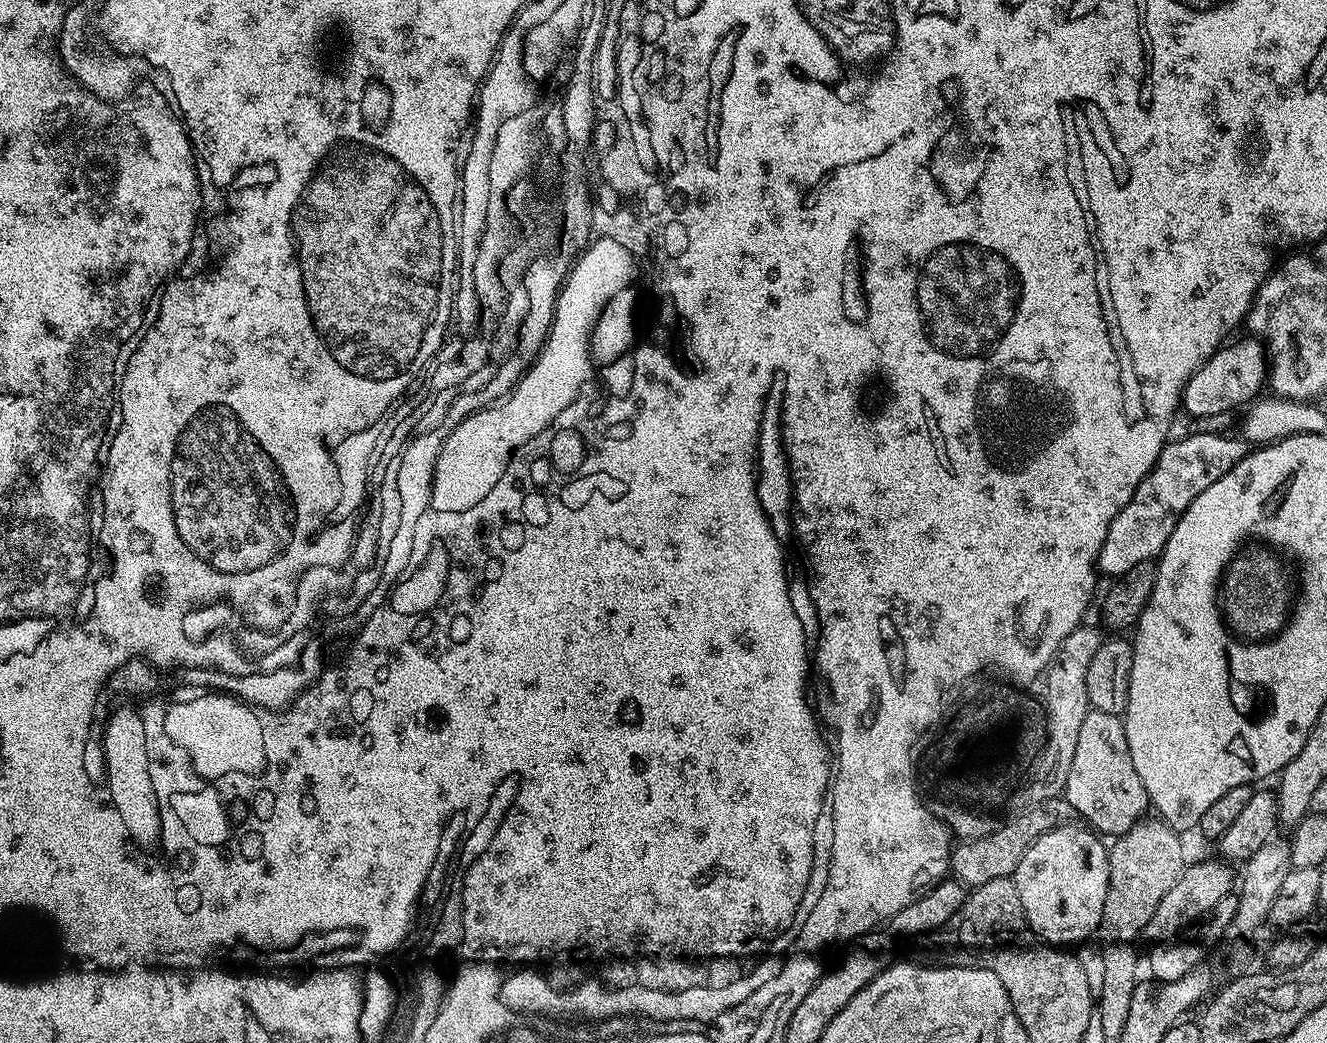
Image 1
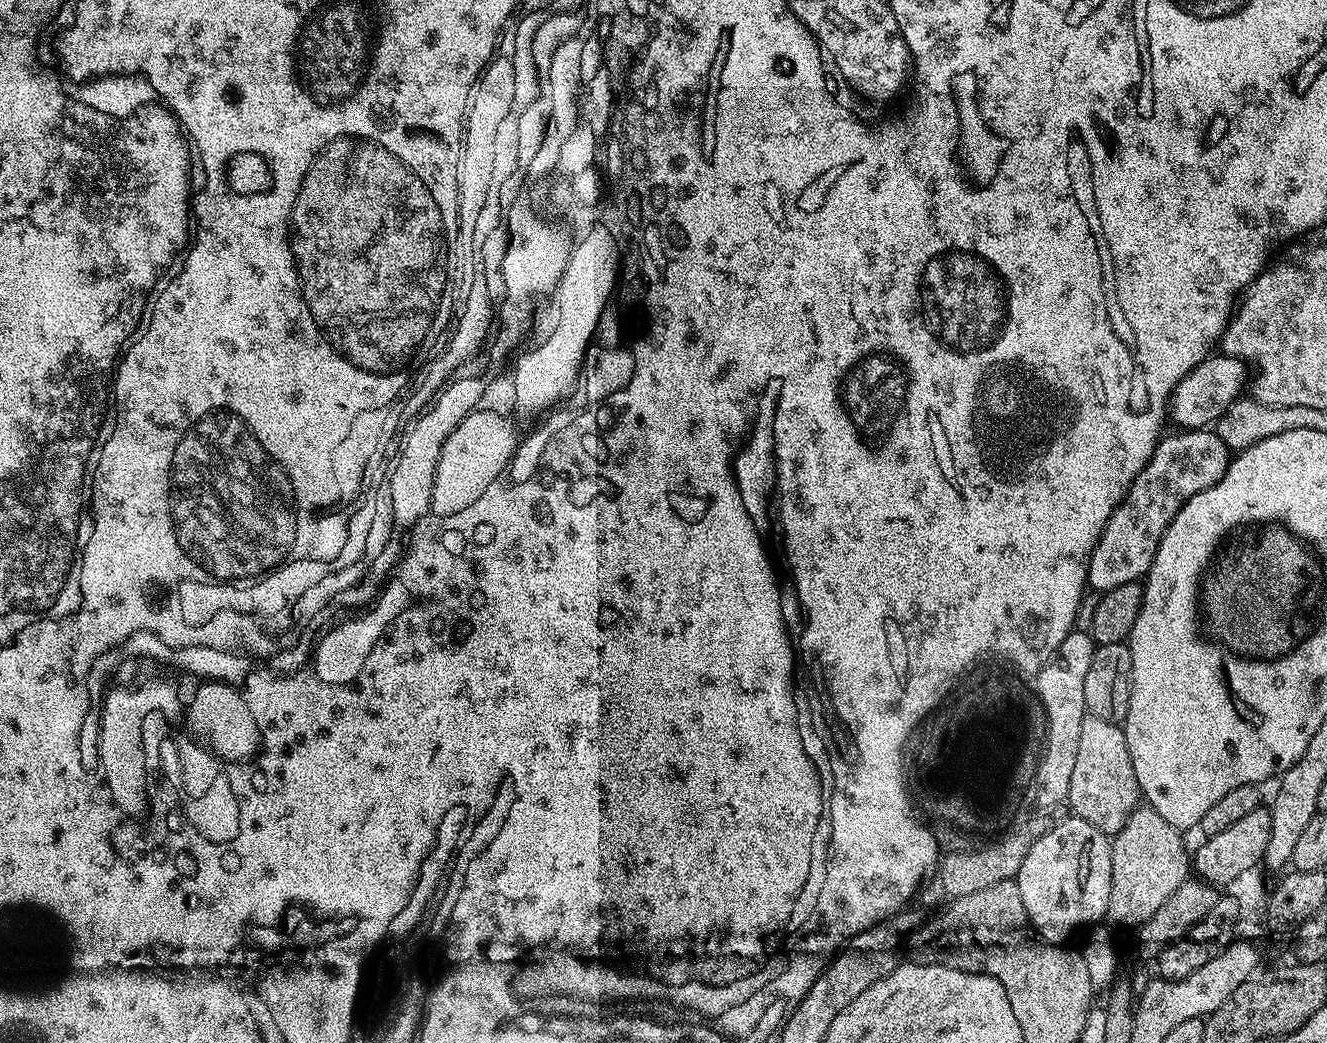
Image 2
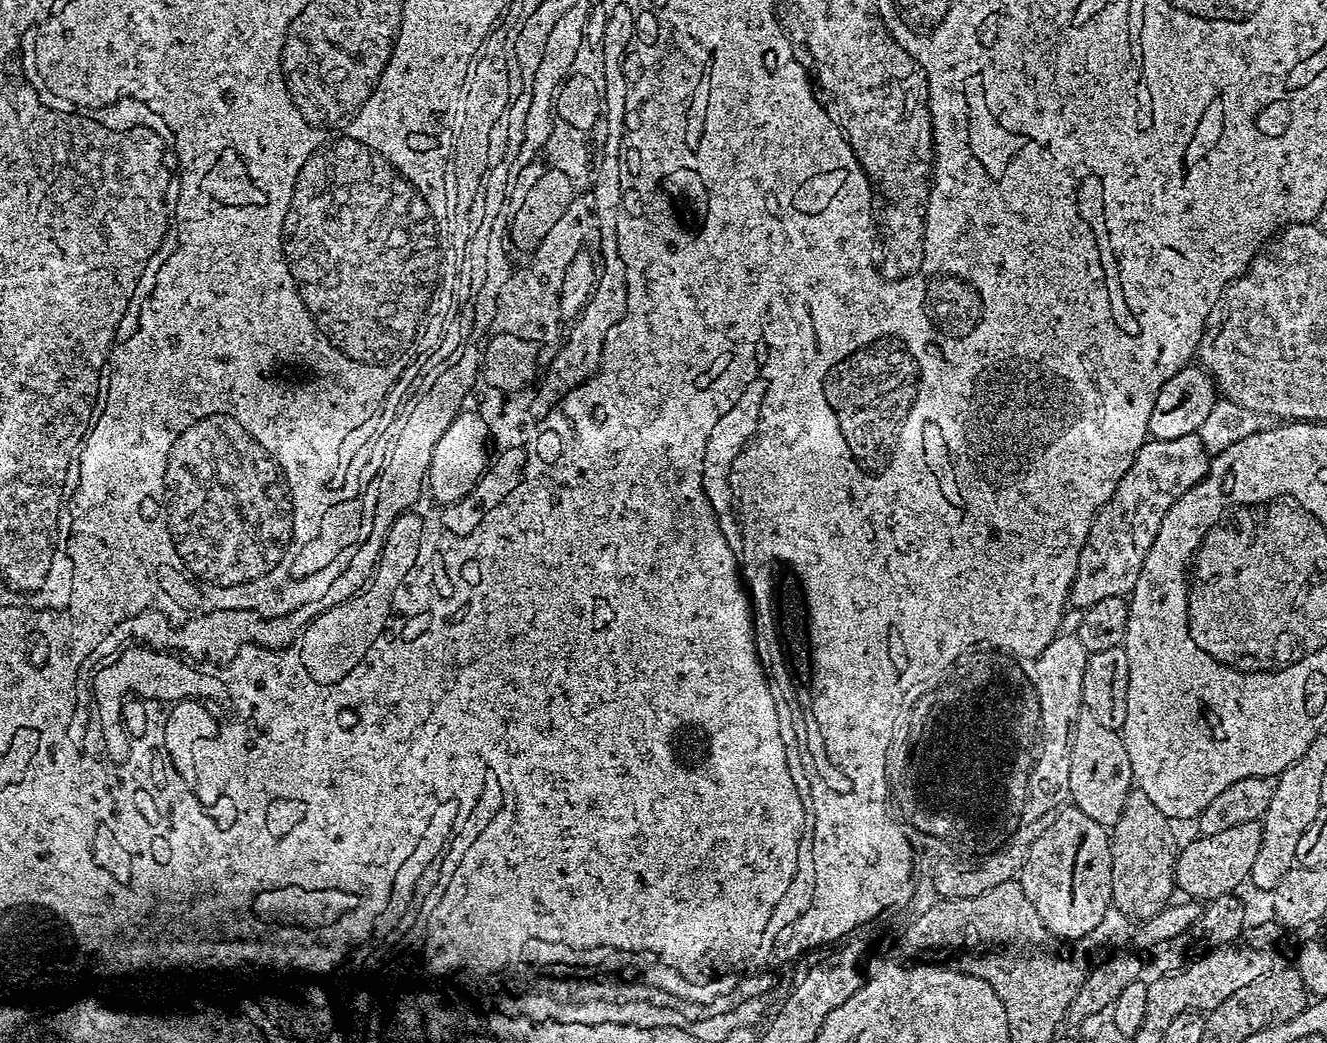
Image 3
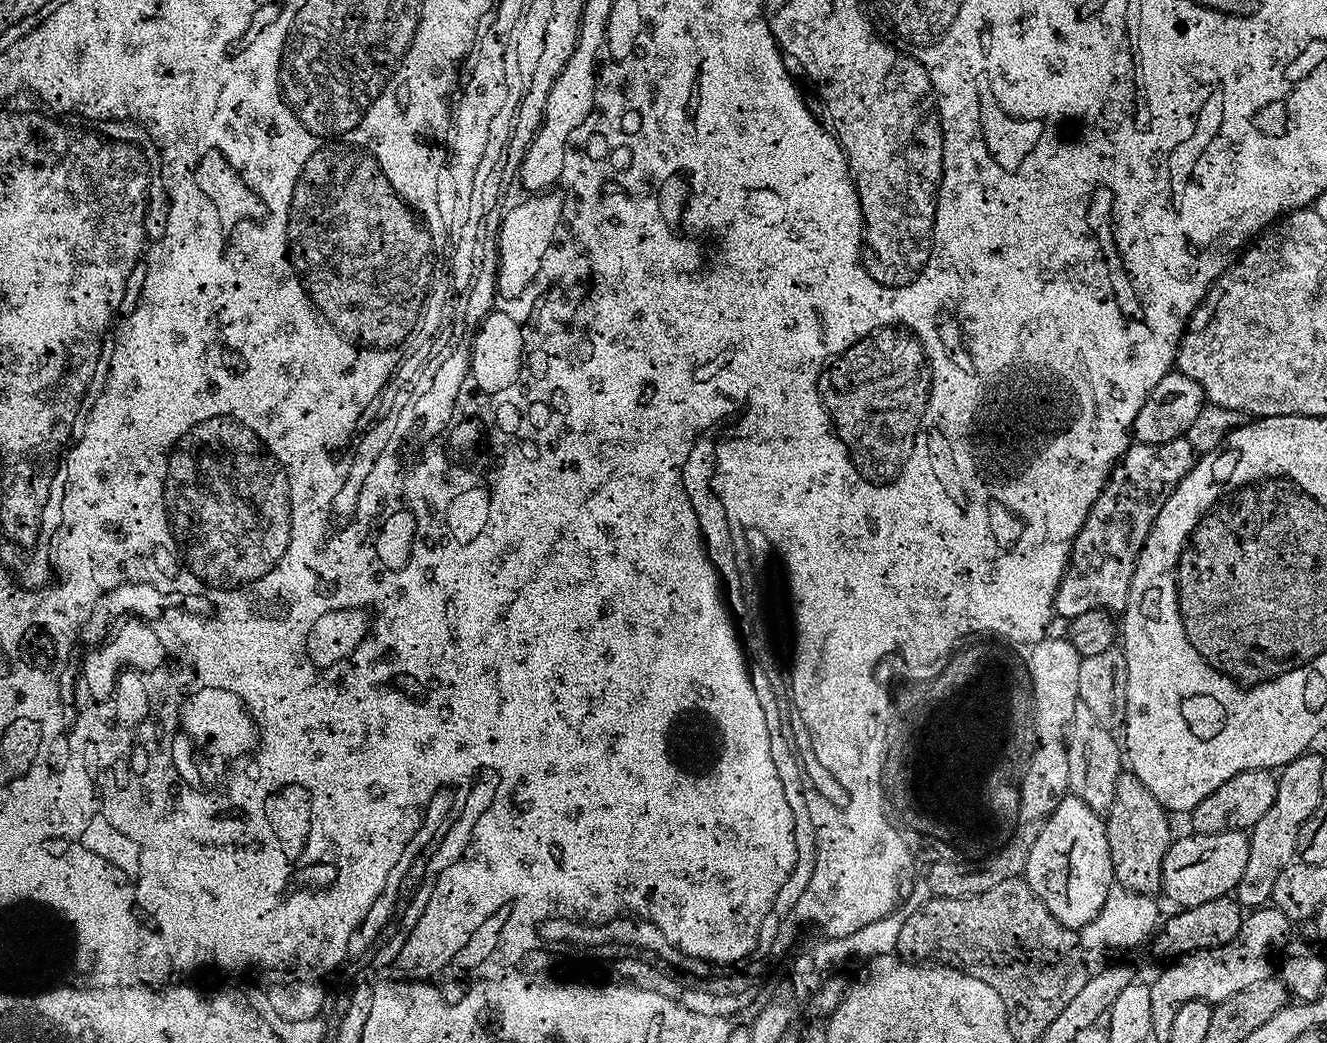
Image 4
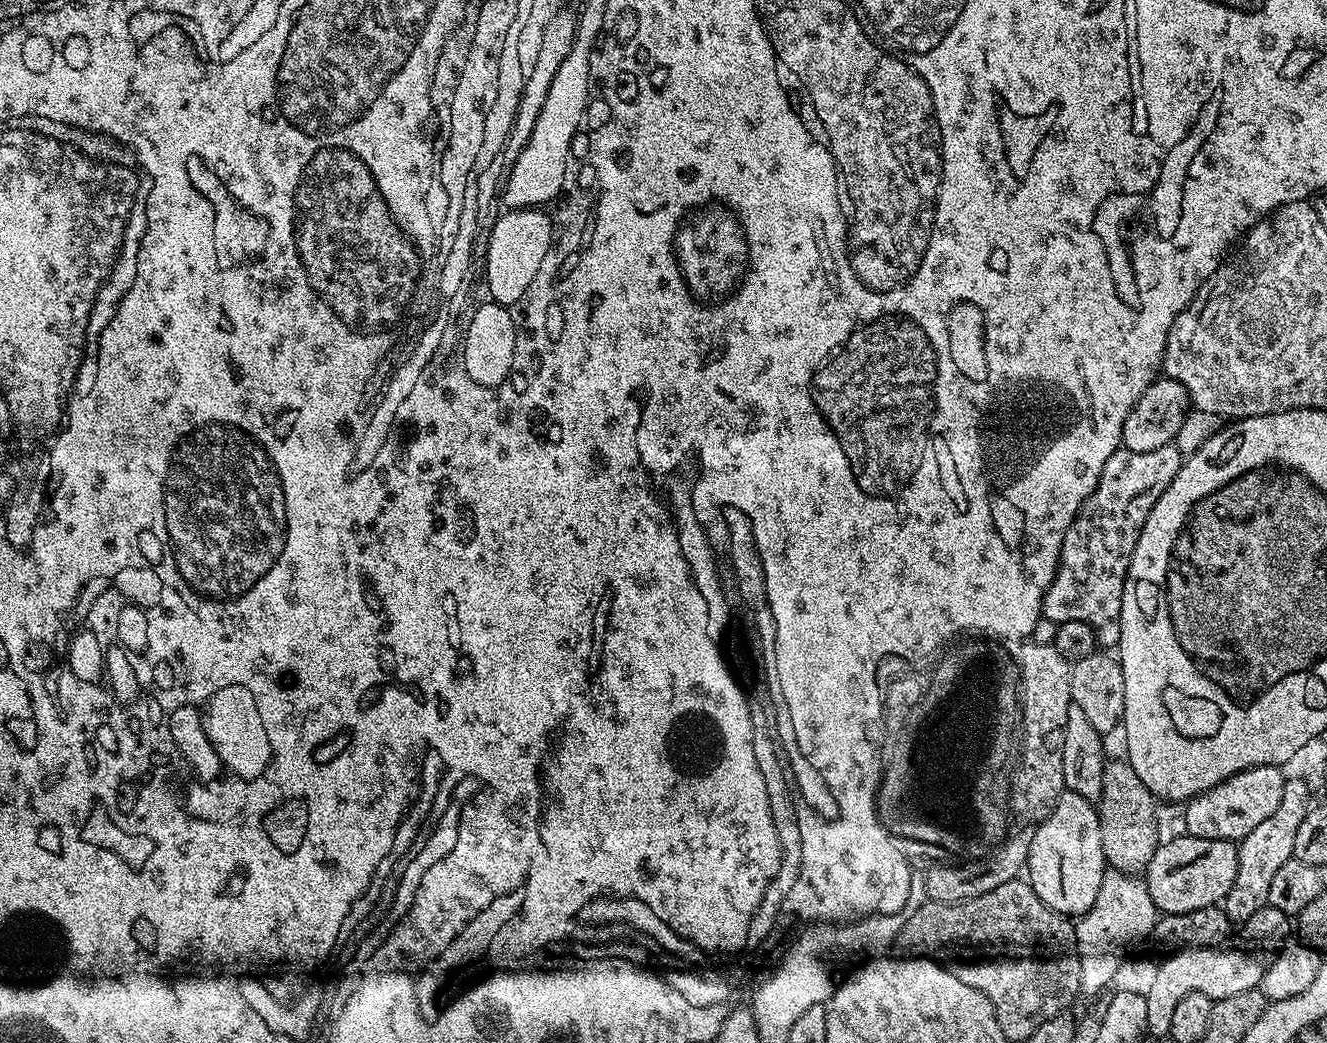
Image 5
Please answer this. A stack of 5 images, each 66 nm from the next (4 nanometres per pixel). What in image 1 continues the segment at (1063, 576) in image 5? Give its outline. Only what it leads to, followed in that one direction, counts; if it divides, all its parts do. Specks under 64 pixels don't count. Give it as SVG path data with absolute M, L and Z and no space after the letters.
M1196 430L1193 436L1184 436L1181 440L1173 439L1164 445L1156 464L1142 478L1138 490L1122 506L1122 510L1110 522L1110 530L1106 530L1106 542L1102 542L1102 550L1096 559L1097 569L1108 578L1125 576L1134 566L1155 561L1163 552L1174 526L1178 526L1178 518L1222 474L1230 471L1243 456L1250 451L1250 444L1243 438L1235 438L1231 434Z

